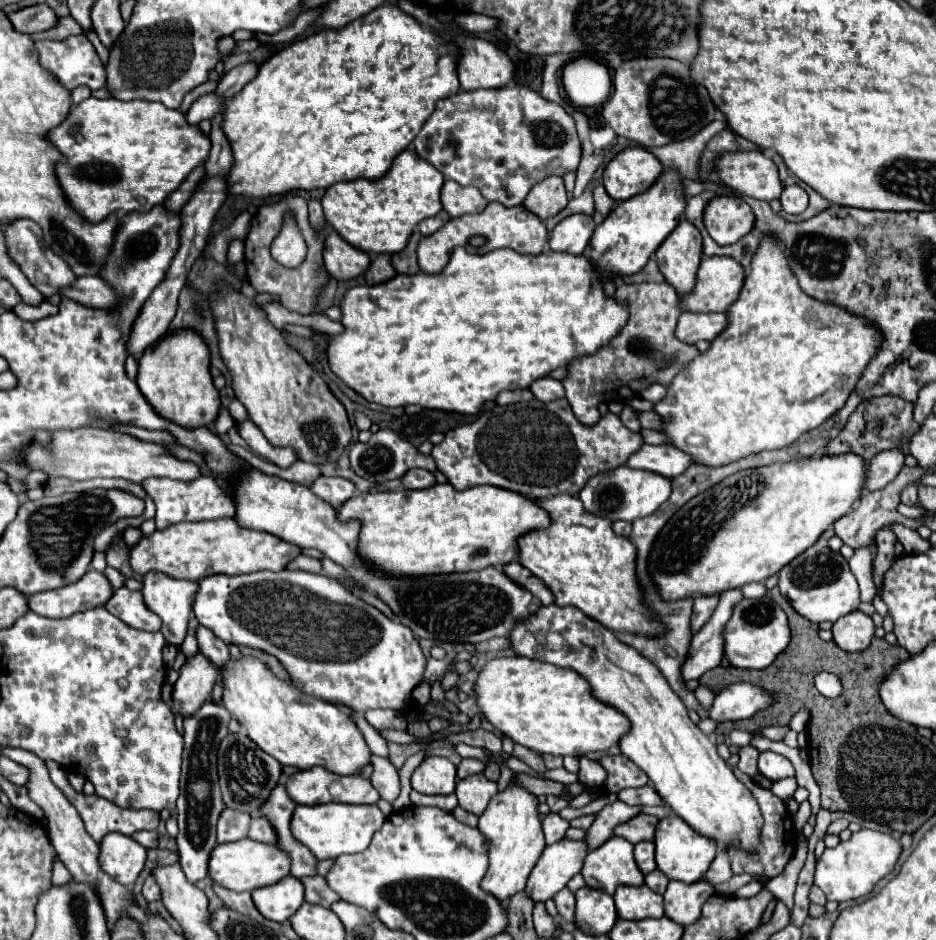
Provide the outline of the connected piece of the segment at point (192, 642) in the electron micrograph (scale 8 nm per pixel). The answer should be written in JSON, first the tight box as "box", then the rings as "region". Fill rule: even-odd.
{"box":[180,616,198,658],"region":[[[193,616],[190,618],[190,626],[188,626],[188,636],[186,636],[186,640],[182,642],[182,646],[180,646],[180,650],[182,650],[182,654],[186,656],[186,658],[190,658],[192,654],[196,654],[198,652],[198,642],[196,642],[196,636],[194,636],[194,630],[198,628],[198,624],[196,624],[196,618]]]}

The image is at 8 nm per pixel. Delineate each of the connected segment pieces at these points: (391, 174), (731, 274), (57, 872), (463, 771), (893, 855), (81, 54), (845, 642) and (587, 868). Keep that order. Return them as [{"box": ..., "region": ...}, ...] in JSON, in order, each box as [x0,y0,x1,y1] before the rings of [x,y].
[{"box":[322,150,444,254],"region":[[[404,150],[380,180],[352,180],[330,186],[322,198],[326,222],[358,250],[368,254],[394,254],[400,252],[414,226],[424,218],[436,216],[442,210],[440,188],[444,176],[414,150]]]},{"box":[680,256,744,312],"region":[[[728,256],[702,258],[692,292],[680,298],[682,312],[726,312],[728,306],[738,298],[742,284],[744,284],[744,268],[736,260]]]},{"box":[52,858,72,886],"region":[[[56,858],[56,862],[54,862],[54,876],[52,876],[52,882],[56,884],[56,886],[64,886],[64,884],[68,884],[72,880],[72,876],[70,876],[70,872],[62,866],[62,862]]]},{"box":[458,758,484,778],"region":[[[468,758],[468,760],[462,760],[460,766],[458,766],[458,778],[466,778],[470,774],[480,774],[484,772],[484,764],[480,760],[474,760],[474,758]]]},{"box":[814,828,902,902],"region":[[[862,828],[850,836],[850,840],[840,842],[832,850],[824,850],[822,858],[816,862],[816,876],[814,884],[826,894],[828,900],[834,902],[848,902],[848,900],[858,900],[866,894],[872,892],[872,888],[894,870],[896,860],[902,852],[900,840],[892,838],[890,834],[876,832]]]},{"box":[34,34,106,92],"region":[[[84,34],[70,36],[66,40],[42,40],[42,42],[34,42],[34,52],[38,54],[40,66],[44,70],[48,70],[70,92],[74,88],[78,88],[78,86],[88,86],[90,90],[98,90],[98,88],[104,88],[104,84],[106,84],[104,64],[100,60],[100,56],[96,54],[94,46],[88,42],[88,38]]]},{"box":[832,610,874,652],"region":[[[854,610],[834,622],[832,634],[838,648],[846,652],[860,652],[868,648],[874,636],[874,622],[864,612]]]},{"box":[582,836,644,894],"region":[[[612,836],[606,844],[592,850],[584,858],[582,876],[590,888],[614,894],[618,886],[640,886],[644,874],[634,862],[632,844],[620,836]]]}]

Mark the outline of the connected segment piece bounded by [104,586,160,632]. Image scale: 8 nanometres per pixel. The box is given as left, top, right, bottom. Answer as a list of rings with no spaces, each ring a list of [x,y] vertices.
[[[118,588],[114,590],[112,598],[104,604],[104,608],[120,618],[122,622],[126,622],[128,626],[134,626],[138,630],[148,630],[148,632],[156,632],[160,630],[160,618],[156,618],[156,614],[152,614],[144,600],[142,600],[142,592],[132,592],[128,588]]]

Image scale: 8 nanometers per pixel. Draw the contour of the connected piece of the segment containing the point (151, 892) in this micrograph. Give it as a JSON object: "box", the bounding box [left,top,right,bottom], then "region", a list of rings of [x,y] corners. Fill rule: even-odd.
{"box":[142,876,160,902],"region":[[[148,876],[148,878],[144,880],[144,886],[142,886],[142,896],[146,898],[146,902],[160,900],[160,888],[156,886],[156,880],[154,880],[154,876]]]}

